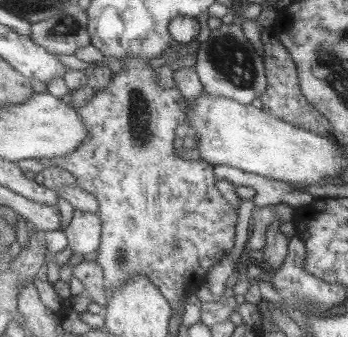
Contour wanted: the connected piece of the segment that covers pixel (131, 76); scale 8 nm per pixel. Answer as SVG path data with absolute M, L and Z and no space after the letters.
M132 57L123 60L124 67L118 74L115 74L108 88L98 91L90 103L78 110L78 114L82 116L82 120L89 126L89 138L87 138L85 144L78 150L66 156L59 156L58 158L52 159L52 167L59 167L71 173L77 180L77 185L91 192L98 199L100 205L98 213L103 222L103 229L102 242L97 252L96 261L103 269L107 297L112 295L117 288L124 286L131 278L136 278L139 274L145 274L171 302L174 313L183 314L186 298L192 296L192 294L196 294L197 289L202 286L205 280L208 269L212 268L212 266L233 247L234 228L236 228L236 210L234 210L230 202L218 192L213 174L214 166L202 160L186 160L186 158L182 158L182 156L178 155L178 151L174 148L174 142L177 141L176 132L174 132L174 130L181 124L187 122L188 114L186 114L186 111L188 111L188 103L184 100L184 96L182 96L182 92L180 92L178 88L164 89L164 87L160 85L160 81L158 81L158 73L156 73L157 68L150 65L148 66L147 63L148 61L132 59Z

